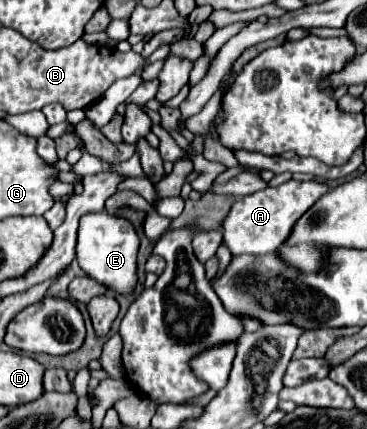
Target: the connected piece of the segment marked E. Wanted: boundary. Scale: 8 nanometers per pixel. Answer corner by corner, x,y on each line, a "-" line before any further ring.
105,211
89,213
81,217
79,239
77,239
77,261
79,267
101,285
117,295
131,295
137,283
137,249
139,237
133,225
121,217
107,215

